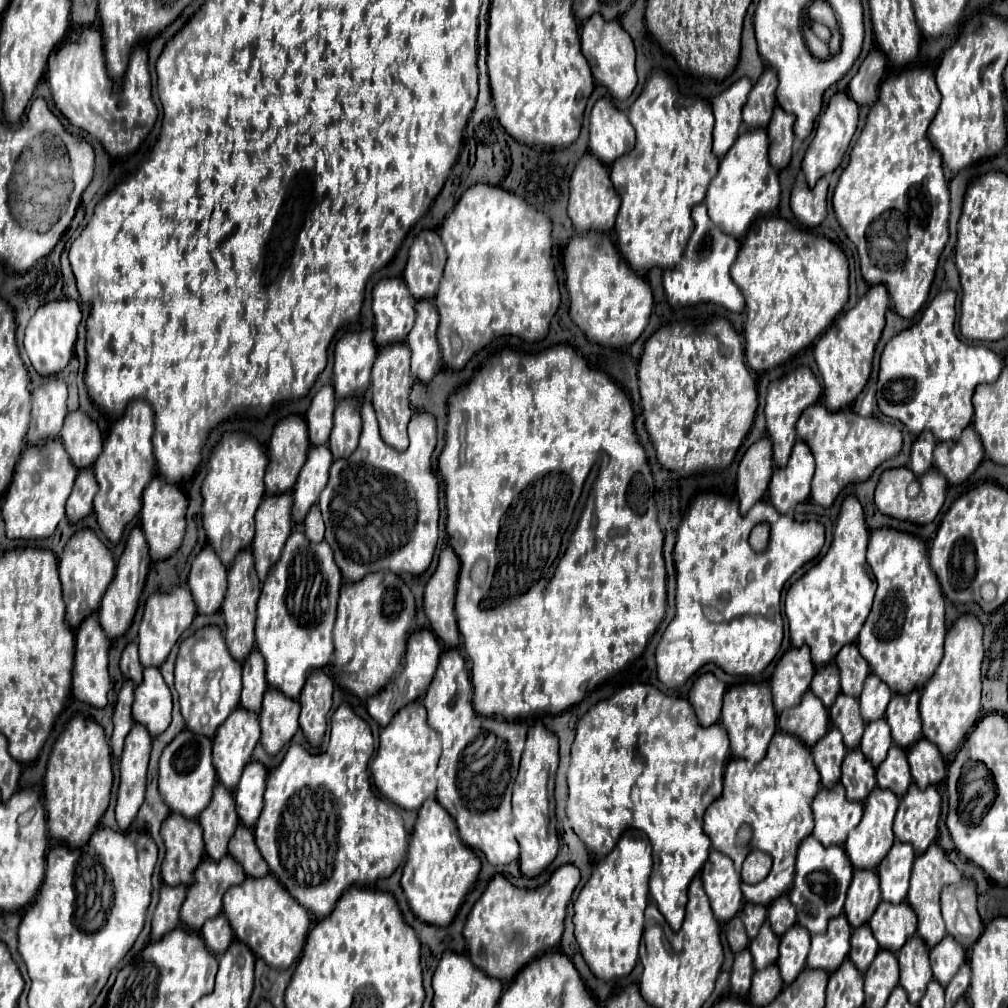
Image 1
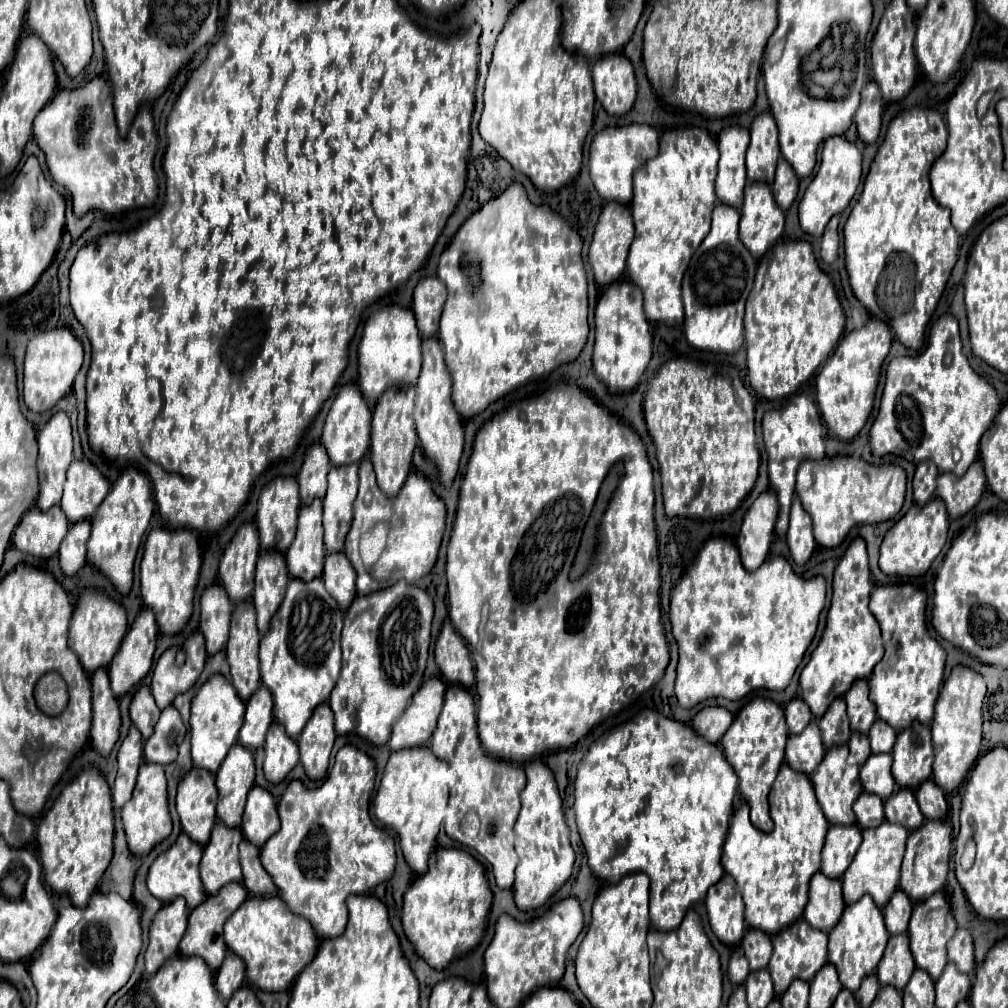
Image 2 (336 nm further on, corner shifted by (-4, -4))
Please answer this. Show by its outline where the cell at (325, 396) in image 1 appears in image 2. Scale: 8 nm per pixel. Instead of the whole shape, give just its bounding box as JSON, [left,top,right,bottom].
[298,443,330,505]

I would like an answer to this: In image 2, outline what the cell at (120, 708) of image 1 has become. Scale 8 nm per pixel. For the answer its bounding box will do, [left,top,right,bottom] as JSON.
[112,725,144,809]

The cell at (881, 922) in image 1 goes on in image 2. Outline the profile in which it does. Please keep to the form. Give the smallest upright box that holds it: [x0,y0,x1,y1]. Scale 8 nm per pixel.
[876,935,916,991]

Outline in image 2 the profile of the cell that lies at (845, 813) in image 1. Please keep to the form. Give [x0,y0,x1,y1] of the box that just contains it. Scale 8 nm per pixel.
[822,825,862,879]

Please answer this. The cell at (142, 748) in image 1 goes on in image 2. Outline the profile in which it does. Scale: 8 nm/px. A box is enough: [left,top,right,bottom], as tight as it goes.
[122,763,172,857]

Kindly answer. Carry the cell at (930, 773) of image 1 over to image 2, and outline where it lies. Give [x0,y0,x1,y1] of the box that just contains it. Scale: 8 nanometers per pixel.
[916,779,948,821]

